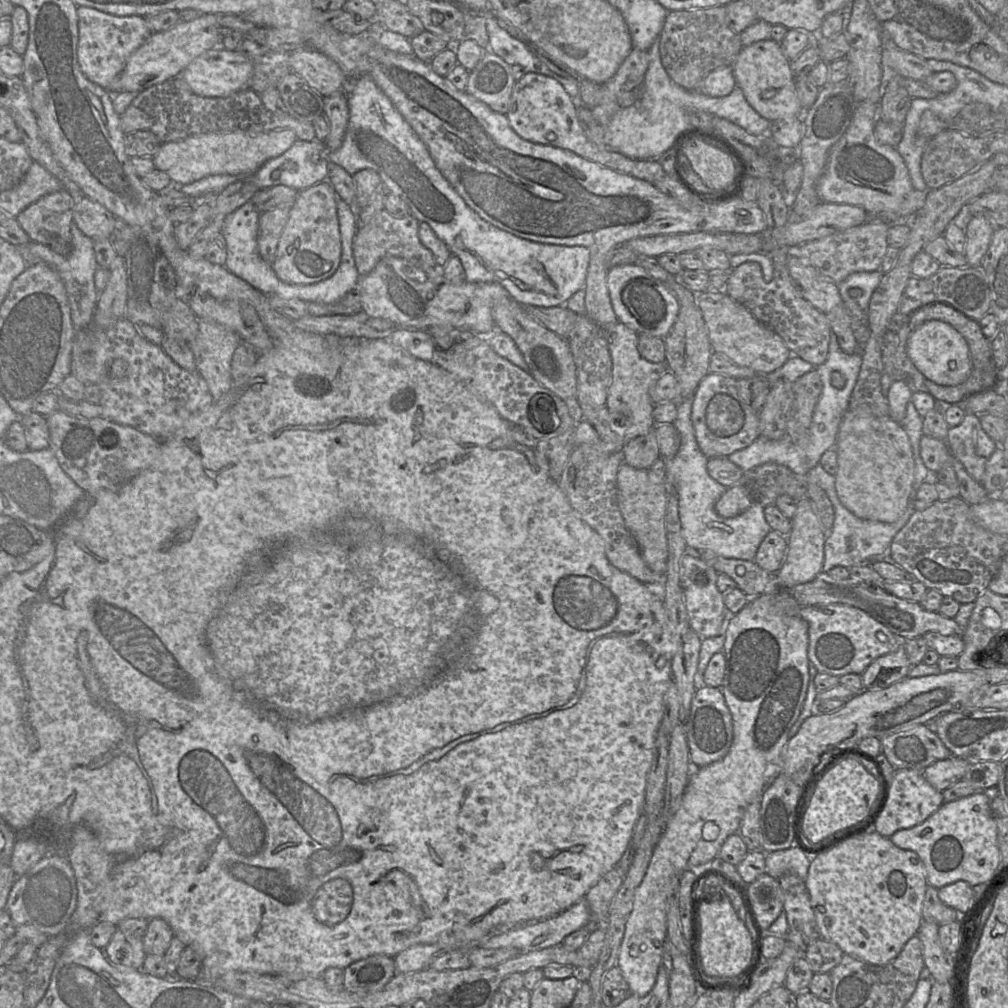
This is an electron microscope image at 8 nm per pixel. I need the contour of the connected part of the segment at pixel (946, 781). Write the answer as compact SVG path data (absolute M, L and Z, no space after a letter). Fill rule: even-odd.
M952 755L926 767L922 771L922 775L933 788L942 792L964 778L970 768L971 761L975 760Z

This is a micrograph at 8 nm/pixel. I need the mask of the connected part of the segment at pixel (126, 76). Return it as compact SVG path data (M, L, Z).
M202 14L189 22L178 22L166 31L153 32L128 58L118 78L111 85L111 94L119 92L139 93L154 85L180 75L199 55L220 46L222 36L217 27L217 15Z

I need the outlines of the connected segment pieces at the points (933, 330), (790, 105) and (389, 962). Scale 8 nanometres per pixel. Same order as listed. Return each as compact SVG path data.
M930 320L917 327L907 340L906 352L923 376L939 385L959 385L967 379L971 370L966 340L952 326L939 320Z
M769 39L743 47L732 65L736 84L742 89L748 103L770 122L802 117L804 113L790 64L791 61L783 54L780 44Z
M372 955L344 969L343 988L354 993L374 992L384 987L396 973L394 957Z

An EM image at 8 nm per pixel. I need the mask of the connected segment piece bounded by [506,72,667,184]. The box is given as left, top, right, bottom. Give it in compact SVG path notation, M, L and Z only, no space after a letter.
M528 72L516 81L506 114L512 129L523 139L533 143L567 149L575 154L608 167L616 172L655 183L667 174L657 160L634 160L607 146L598 146L585 134L577 115L577 101L554 78Z

